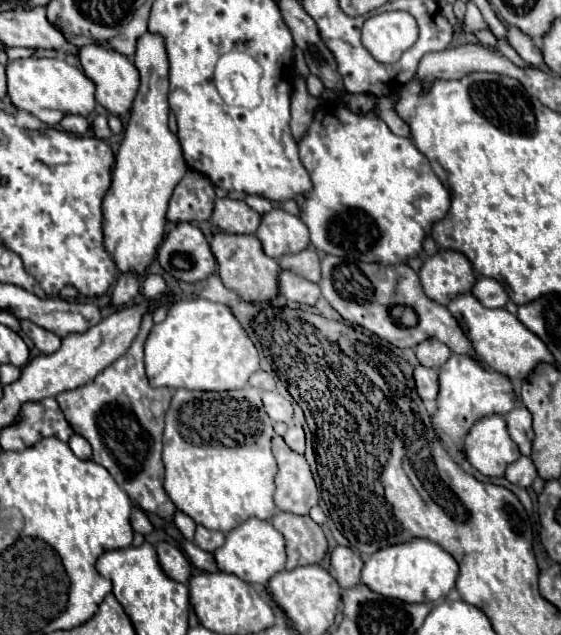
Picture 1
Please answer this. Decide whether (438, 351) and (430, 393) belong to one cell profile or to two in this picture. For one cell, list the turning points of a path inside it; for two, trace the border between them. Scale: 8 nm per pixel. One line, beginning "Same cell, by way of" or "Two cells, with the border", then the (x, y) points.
Two cells, with the border (415, 362), (418, 362), (419, 364), (426, 366), (427, 368), (438, 369)

